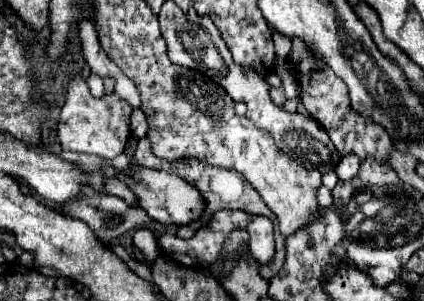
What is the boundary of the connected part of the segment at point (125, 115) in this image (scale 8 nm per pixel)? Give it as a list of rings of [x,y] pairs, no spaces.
[[[76,75],[66,93],[66,103],[58,121],[58,139],[63,150],[78,151],[78,153],[96,153],[108,160],[113,160],[125,150],[130,138],[130,113],[132,107],[120,99],[118,95],[106,95],[102,99],[92,97],[86,79]]]

